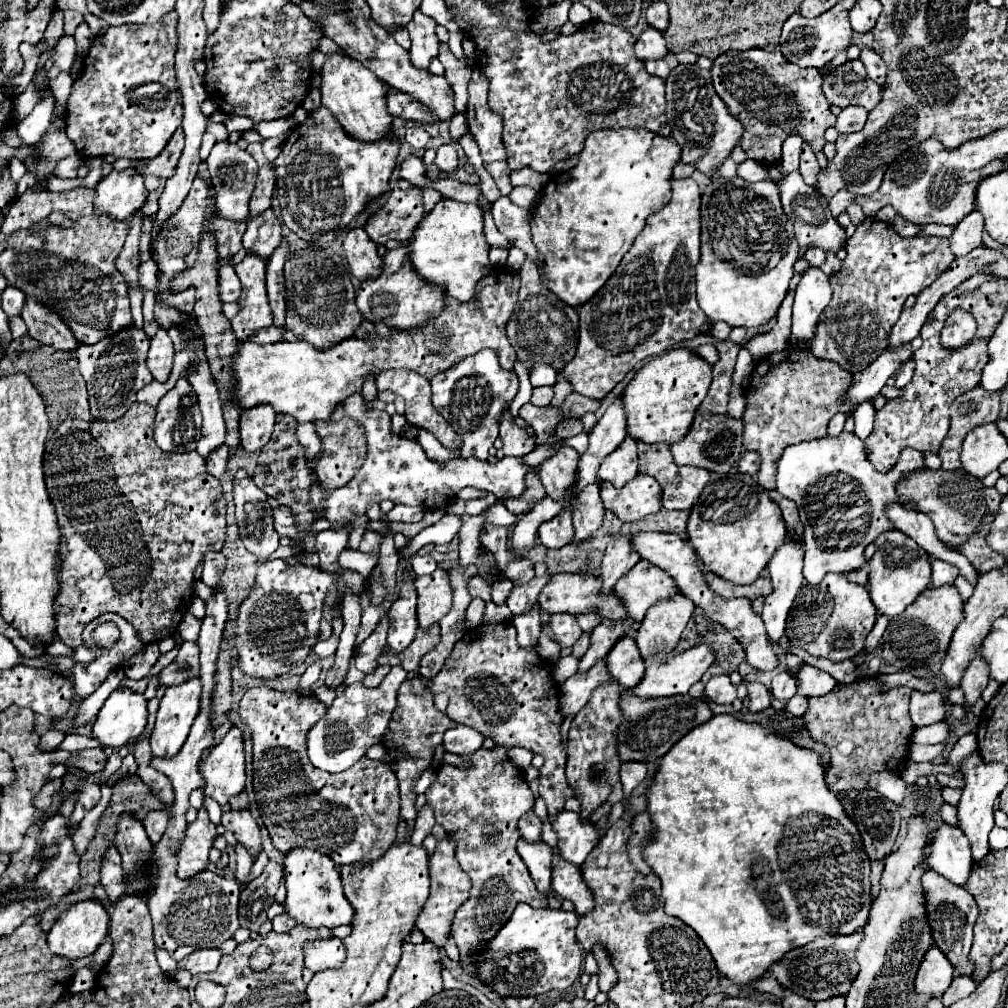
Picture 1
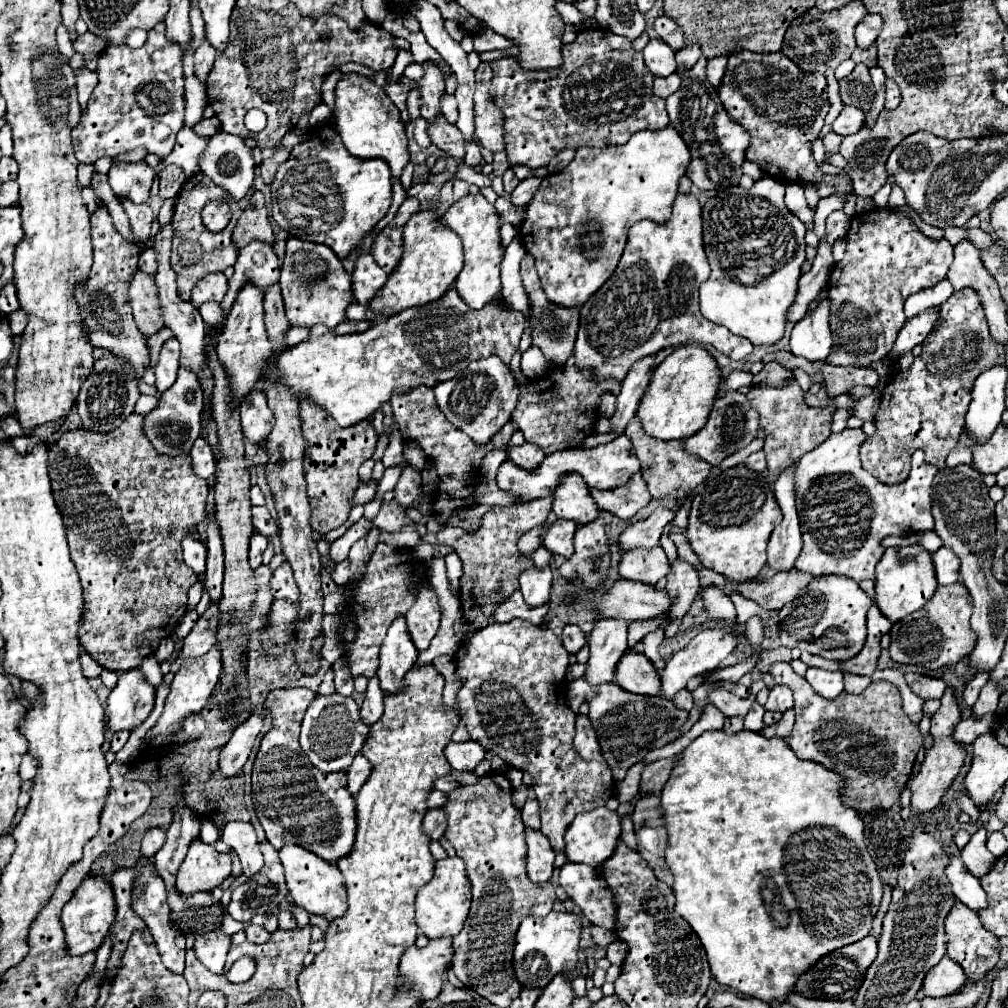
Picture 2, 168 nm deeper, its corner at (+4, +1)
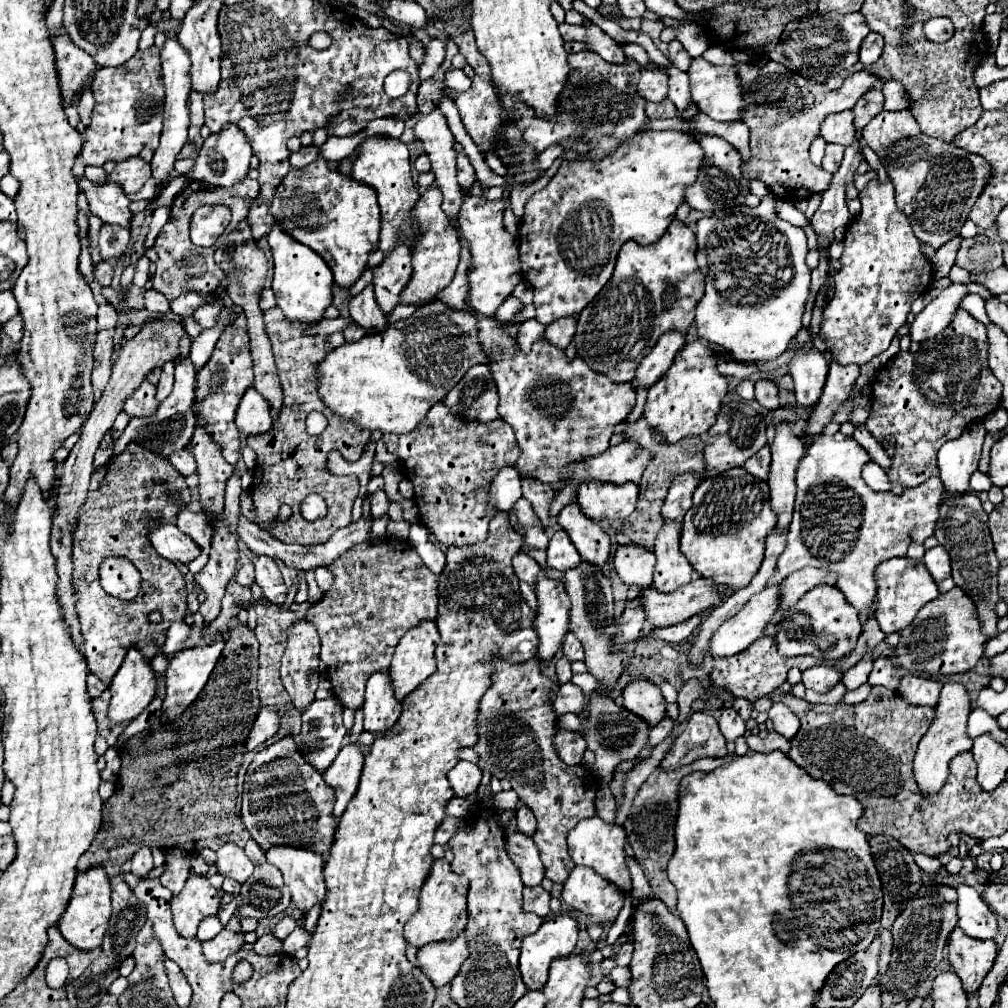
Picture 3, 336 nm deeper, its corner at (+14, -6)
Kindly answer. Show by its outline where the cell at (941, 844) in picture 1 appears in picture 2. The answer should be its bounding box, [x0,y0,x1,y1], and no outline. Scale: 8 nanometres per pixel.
[946,854,986,912]

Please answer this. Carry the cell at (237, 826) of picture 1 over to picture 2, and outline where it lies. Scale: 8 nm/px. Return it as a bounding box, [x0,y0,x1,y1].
[220,820,264,878]

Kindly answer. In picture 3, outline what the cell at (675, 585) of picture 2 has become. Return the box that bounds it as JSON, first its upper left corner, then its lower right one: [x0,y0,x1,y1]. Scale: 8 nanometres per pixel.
[654,521,692,593]

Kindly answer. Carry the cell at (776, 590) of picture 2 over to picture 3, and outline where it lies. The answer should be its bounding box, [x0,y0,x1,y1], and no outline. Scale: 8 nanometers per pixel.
[780,567,838,609]

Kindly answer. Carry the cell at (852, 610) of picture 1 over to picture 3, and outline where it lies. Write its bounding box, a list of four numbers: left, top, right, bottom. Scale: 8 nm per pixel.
[776,585,862,659]

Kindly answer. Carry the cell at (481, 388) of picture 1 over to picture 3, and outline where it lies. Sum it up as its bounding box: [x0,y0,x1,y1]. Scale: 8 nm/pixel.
[444,365,500,421]

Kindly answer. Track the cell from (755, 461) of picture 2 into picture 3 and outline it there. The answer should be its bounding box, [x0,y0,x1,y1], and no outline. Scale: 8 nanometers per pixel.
[744,447,770,479]

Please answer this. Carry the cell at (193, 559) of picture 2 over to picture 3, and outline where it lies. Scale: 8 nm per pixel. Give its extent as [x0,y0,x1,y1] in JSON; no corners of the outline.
[148,523,200,565]

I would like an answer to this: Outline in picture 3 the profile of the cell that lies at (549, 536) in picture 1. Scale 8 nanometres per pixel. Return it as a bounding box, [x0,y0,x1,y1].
[548,531,580,571]

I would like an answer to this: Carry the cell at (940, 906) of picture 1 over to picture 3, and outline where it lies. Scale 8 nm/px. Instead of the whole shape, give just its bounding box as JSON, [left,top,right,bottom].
[948,927,998,993]

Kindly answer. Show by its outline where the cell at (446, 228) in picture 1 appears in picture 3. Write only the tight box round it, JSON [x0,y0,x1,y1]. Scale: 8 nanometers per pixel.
[460,197,522,317]

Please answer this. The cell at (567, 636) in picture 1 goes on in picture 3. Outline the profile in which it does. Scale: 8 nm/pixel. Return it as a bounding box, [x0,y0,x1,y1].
[562,633,584,661]

